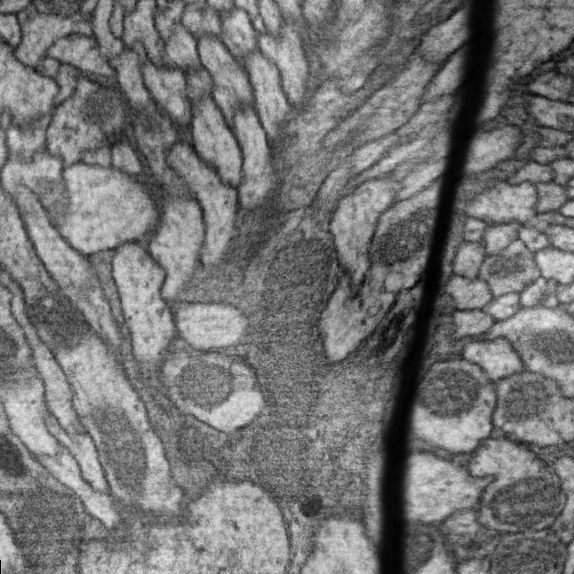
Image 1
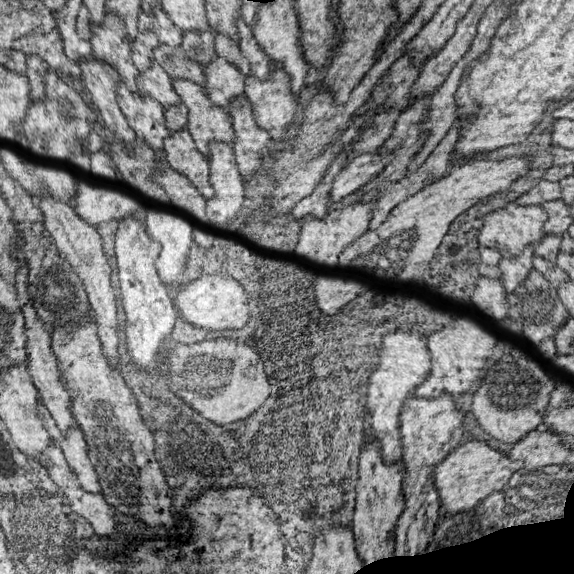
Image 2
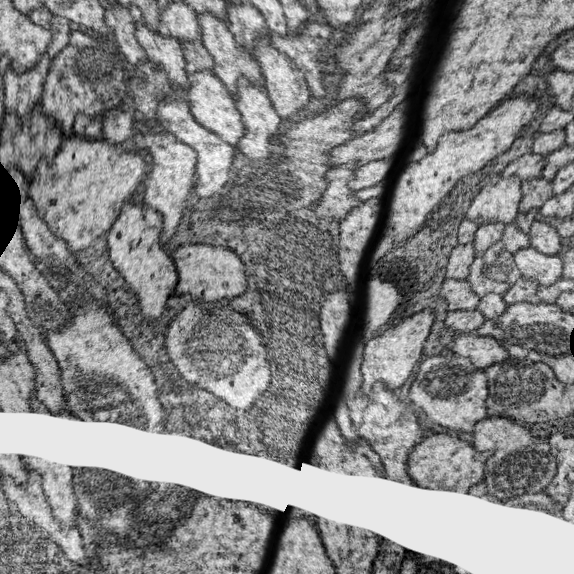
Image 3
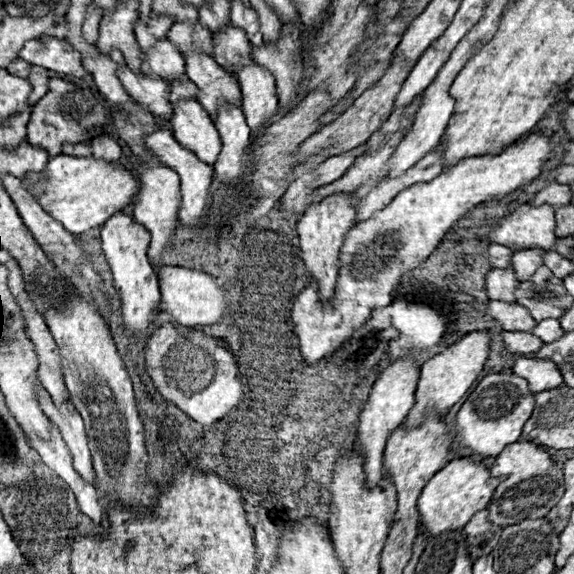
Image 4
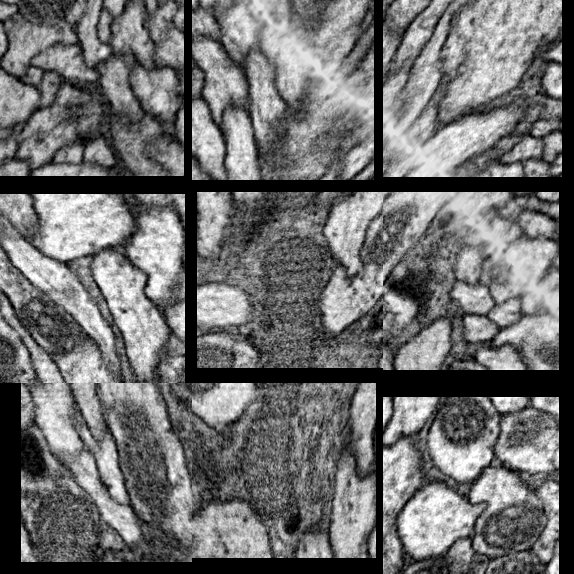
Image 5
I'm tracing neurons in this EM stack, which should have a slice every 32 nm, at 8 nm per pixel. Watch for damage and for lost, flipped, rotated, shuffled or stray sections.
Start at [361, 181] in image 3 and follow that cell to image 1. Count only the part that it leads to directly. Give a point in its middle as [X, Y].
[365, 157]

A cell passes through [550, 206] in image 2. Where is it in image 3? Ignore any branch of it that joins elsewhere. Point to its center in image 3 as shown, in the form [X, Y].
[535, 193]

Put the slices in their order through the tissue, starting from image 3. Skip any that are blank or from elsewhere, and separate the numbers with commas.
3, 4, 1, 5, 2

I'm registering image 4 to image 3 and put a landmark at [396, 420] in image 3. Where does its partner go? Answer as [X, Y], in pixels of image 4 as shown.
[432, 443]

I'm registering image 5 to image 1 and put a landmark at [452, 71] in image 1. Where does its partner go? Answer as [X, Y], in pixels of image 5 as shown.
[407, 46]

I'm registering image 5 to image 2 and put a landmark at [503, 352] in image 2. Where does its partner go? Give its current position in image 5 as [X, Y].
[453, 357]

